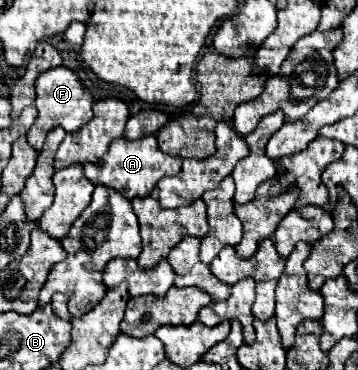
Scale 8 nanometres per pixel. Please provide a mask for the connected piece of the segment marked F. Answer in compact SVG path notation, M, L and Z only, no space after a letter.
M55 67L55 69L39 75L39 79L35 83L35 91L37 91L35 107L37 107L39 115L27 133L27 141L37 151L41 151L41 145L53 127L61 125L67 133L71 133L71 131L77 131L79 127L83 127L93 115L93 109L91 109L93 95L85 89L85 85L77 77L77 73L71 71L69 67Z

